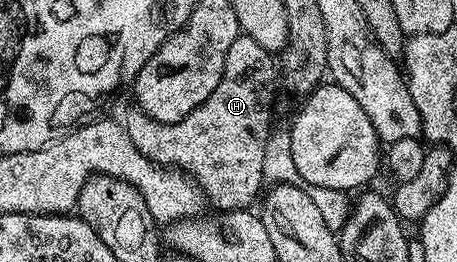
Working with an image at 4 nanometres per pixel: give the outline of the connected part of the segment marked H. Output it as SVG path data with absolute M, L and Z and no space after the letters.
M239 34L236 42L232 42L232 50L228 50L220 86L216 86L216 90L212 90L212 94L208 94L208 98L196 106L188 118L175 124L165 124L156 122L156 118L148 118L148 114L131 110L124 119L124 127L136 150L140 150L144 158L167 168L177 168L191 176L201 188L203 197L222 208L223 213L246 210L251 207L250 203L254 199L254 203L259 199L264 188L264 146L272 131L270 99L274 96L274 84L276 88L275 57L252 38Z

